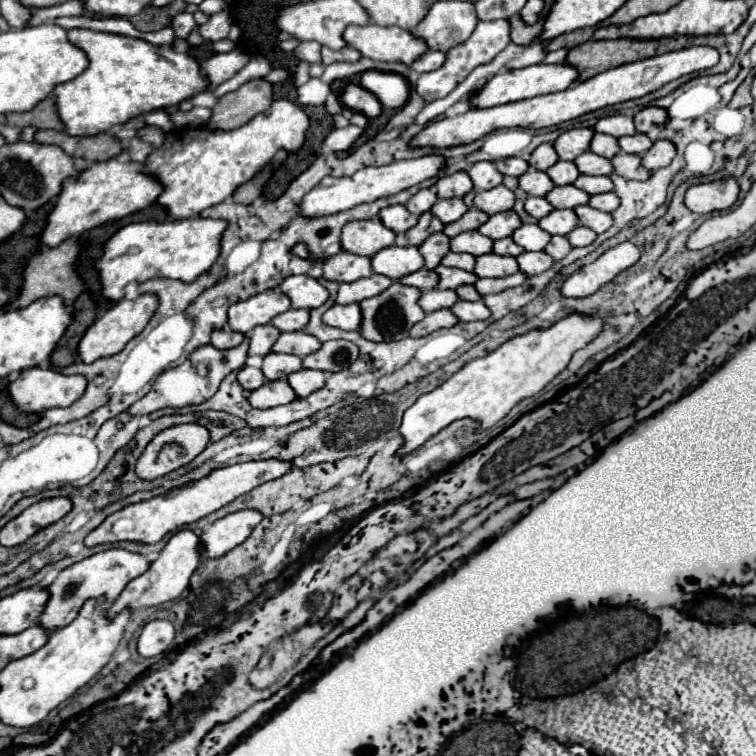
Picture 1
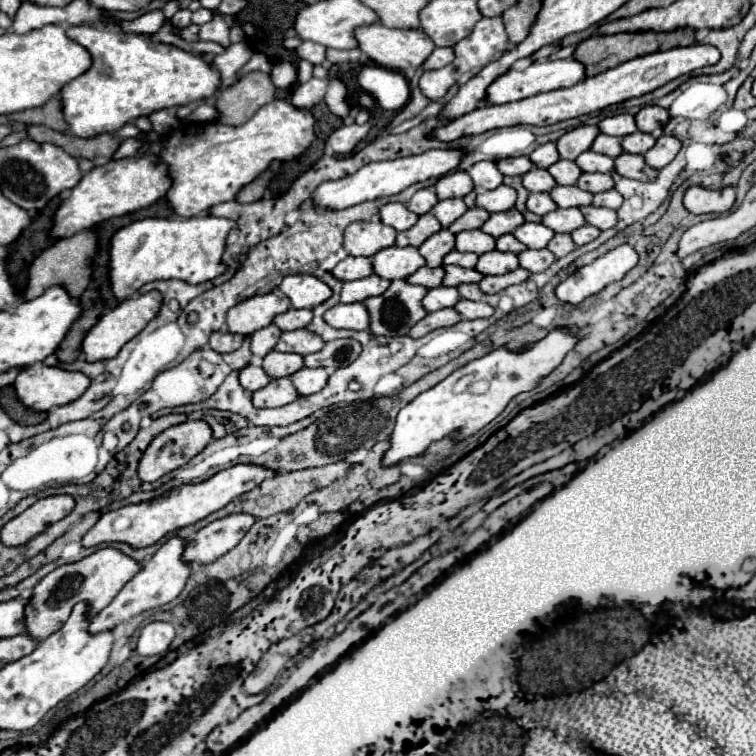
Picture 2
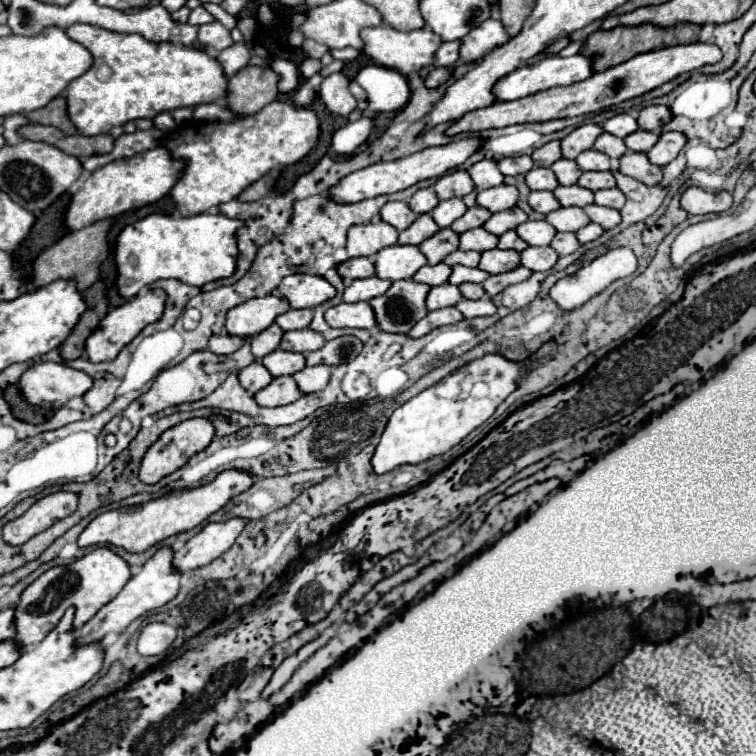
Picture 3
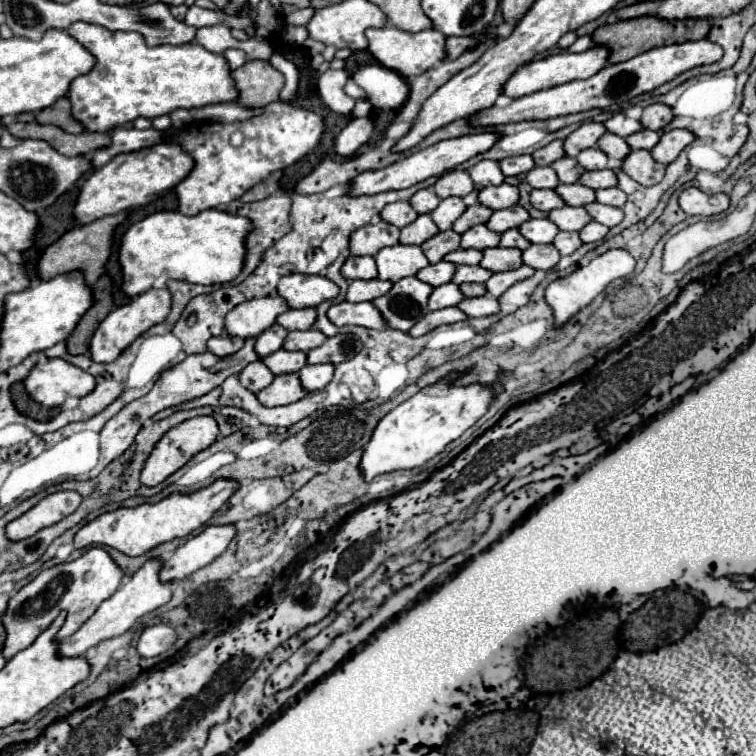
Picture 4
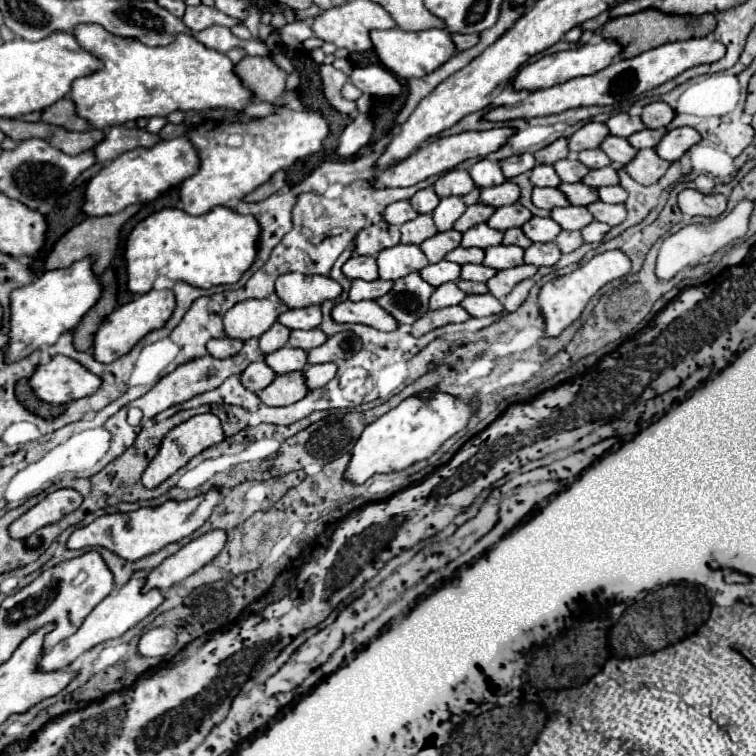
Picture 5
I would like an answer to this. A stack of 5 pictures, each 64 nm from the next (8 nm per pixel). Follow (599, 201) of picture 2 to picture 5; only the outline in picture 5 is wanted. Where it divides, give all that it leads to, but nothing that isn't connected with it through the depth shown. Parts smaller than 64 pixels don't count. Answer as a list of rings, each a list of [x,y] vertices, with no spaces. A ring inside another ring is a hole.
[[[602,186],[598,190],[598,196],[606,204],[624,204],[626,198],[628,198],[628,194],[622,186]]]

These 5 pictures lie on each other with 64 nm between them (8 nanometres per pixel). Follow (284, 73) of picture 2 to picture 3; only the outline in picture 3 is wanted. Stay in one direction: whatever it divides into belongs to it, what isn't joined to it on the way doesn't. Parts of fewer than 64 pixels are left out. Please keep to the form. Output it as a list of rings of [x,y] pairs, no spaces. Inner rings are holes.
[[[276,58],[276,60],[272,60],[272,70],[280,76],[280,80],[278,80],[280,92],[290,92],[298,86],[298,70],[292,62],[288,62],[284,58]]]

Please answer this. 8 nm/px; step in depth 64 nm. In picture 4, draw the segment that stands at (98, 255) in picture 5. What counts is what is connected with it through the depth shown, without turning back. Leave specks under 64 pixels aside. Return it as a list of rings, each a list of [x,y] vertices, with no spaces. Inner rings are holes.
[[[120,212],[114,216],[94,220],[88,226],[78,226],[78,228],[66,232],[58,242],[54,242],[52,246],[48,246],[42,252],[40,262],[38,262],[40,280],[50,280],[52,276],[60,276],[60,274],[68,274],[68,272],[78,270],[84,274],[84,282],[88,286],[92,286],[104,272],[104,264],[106,264],[110,250],[112,250],[112,232],[124,218],[126,218],[126,212]]]

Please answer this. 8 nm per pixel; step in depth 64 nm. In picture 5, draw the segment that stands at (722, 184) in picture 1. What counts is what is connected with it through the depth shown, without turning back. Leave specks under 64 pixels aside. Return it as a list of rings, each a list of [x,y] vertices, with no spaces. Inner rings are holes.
[[[686,188],[678,194],[678,206],[686,216],[716,218],[726,210],[726,196],[722,196],[722,194],[702,194],[694,188]]]

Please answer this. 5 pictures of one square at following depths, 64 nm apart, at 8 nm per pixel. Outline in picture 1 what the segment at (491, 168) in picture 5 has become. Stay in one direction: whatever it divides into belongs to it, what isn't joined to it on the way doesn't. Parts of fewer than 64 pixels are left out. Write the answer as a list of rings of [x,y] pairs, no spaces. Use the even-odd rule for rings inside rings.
[[[476,162],[470,170],[468,176],[474,182],[474,188],[478,190],[490,190],[498,184],[502,184],[502,174],[496,170],[492,162]]]

